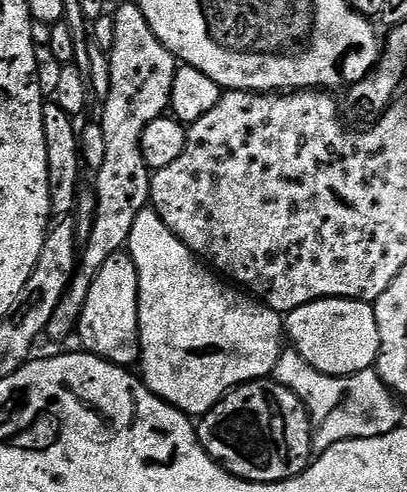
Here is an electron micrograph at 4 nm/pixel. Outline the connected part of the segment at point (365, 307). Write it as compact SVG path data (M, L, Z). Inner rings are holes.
M321 298L286 315L285 327L295 351L325 375L349 377L370 369L377 361L379 330L370 303L348 298Z

